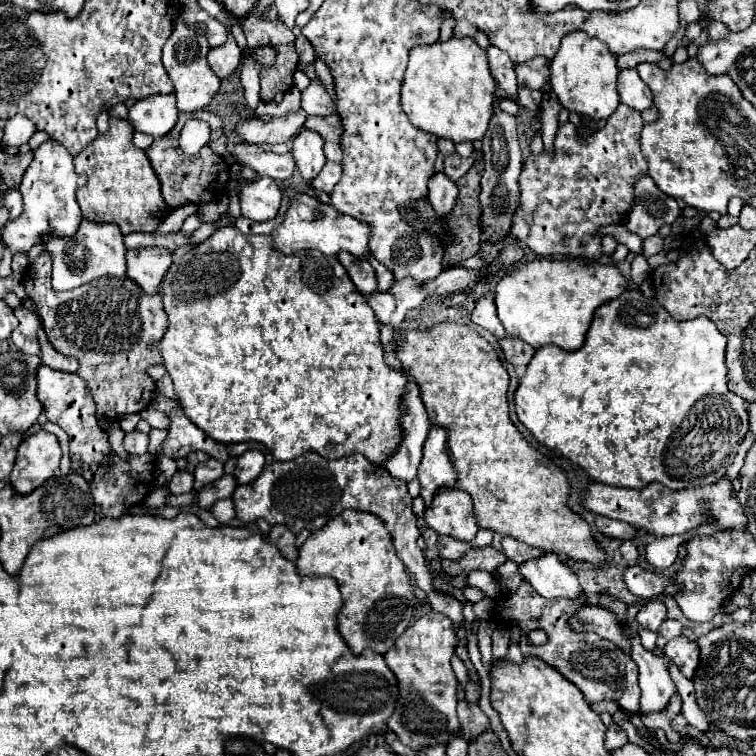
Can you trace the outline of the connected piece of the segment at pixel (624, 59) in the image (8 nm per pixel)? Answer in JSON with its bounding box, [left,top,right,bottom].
[619,50,671,68]

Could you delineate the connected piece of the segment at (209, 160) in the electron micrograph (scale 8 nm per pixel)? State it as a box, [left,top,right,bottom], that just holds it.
[147,112,229,210]

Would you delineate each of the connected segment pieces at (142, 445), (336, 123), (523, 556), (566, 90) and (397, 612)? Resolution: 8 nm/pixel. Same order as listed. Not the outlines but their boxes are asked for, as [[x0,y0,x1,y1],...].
[[123,430,149,456],[305,114,343,142],[503,536,545,564],[551,32,619,120],[295,510,415,654]]

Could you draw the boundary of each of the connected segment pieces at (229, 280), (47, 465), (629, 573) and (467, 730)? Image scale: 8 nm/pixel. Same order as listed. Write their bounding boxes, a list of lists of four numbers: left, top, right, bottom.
[[157,226,407,464],[9,430,61,494],[623,566,671,600],[457,698,489,740]]

